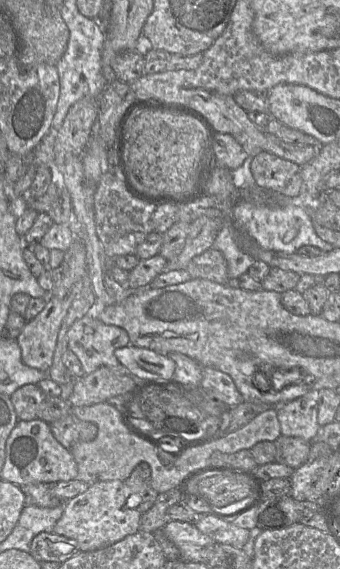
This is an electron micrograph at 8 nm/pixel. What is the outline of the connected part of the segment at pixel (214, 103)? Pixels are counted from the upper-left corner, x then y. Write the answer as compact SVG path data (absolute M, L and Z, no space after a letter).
M197 95L191 98L188 106L205 118L215 134L227 133L232 135L249 156L266 151L265 132L251 122L248 113L236 103L233 96L212 95L209 98L204 98Z

